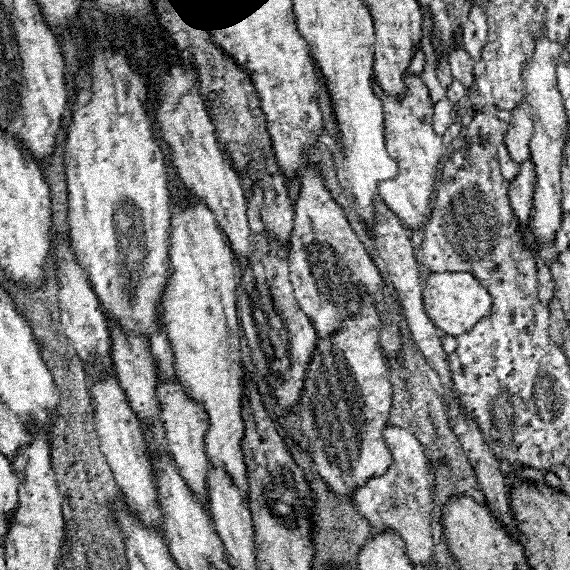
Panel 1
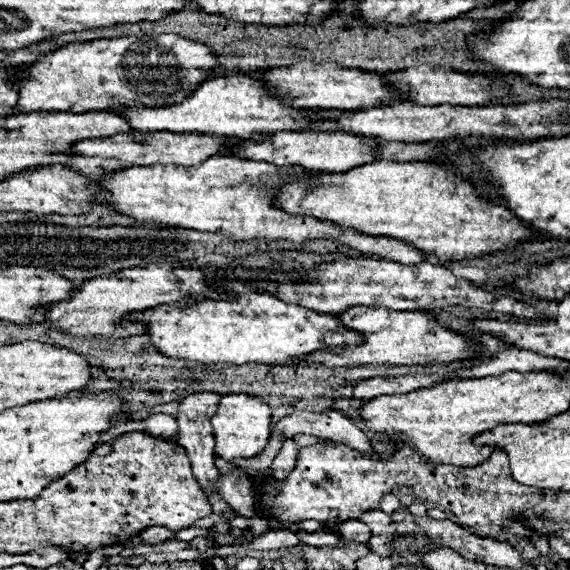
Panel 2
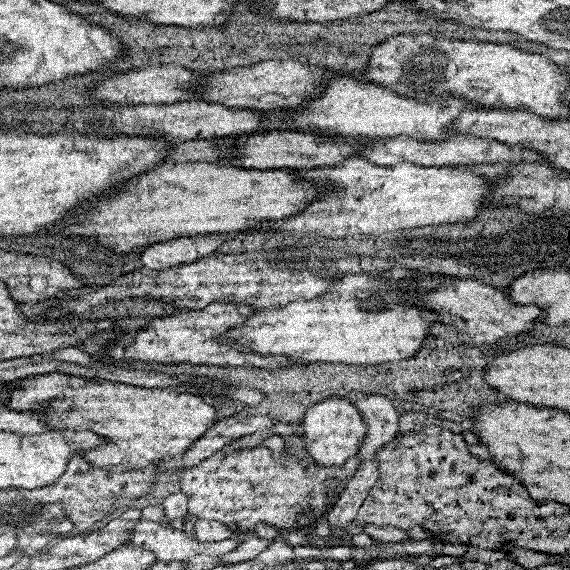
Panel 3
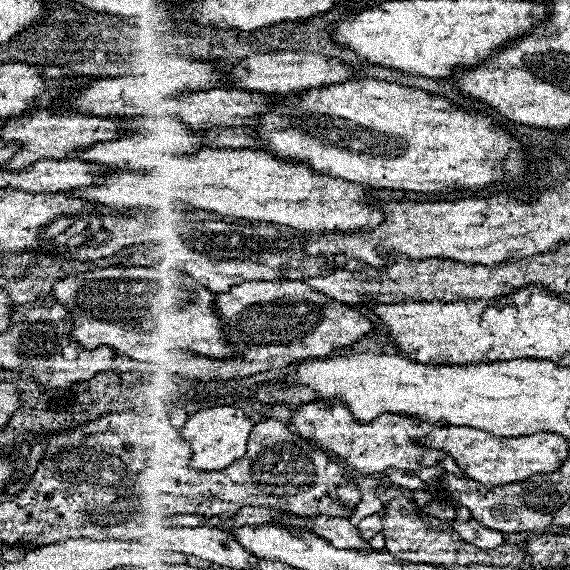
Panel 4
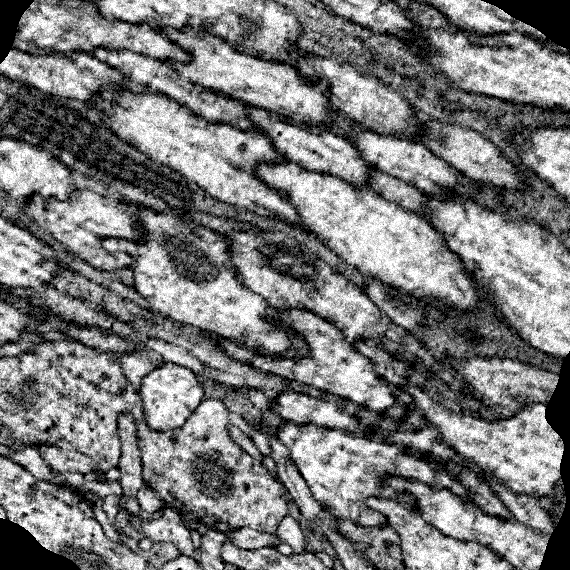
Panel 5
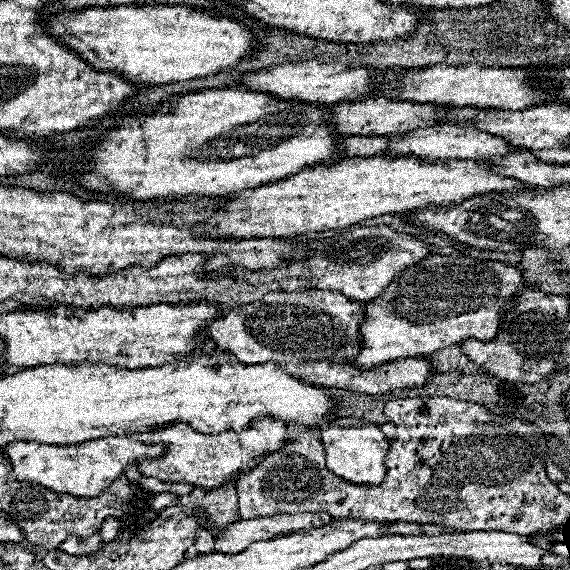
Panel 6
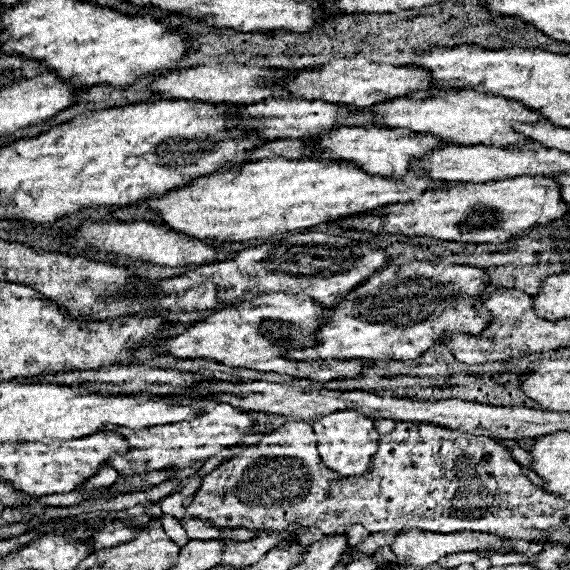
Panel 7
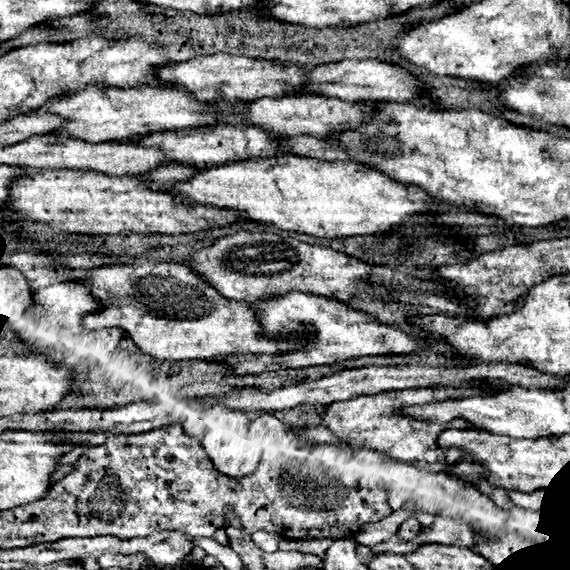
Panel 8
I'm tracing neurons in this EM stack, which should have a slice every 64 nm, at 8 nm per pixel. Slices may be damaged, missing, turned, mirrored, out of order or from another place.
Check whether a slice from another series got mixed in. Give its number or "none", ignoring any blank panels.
none

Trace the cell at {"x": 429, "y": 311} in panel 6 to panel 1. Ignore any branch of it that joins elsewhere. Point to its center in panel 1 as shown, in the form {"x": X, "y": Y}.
{"x": 347, "y": 395}

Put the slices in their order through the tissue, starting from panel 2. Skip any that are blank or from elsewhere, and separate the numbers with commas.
2, 3, 5, 8, 7, 1, 4, 6

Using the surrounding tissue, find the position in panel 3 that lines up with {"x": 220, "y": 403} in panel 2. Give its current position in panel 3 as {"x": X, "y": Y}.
{"x": 349, "y": 403}

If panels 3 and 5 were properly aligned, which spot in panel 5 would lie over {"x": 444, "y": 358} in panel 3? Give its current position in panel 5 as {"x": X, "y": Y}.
{"x": 109, "y": 280}

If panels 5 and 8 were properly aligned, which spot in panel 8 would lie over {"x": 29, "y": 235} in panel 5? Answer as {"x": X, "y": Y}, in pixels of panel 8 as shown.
{"x": 42, "y": 355}

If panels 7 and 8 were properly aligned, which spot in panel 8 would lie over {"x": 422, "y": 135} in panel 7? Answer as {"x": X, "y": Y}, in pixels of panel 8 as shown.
{"x": 138, "y": 131}

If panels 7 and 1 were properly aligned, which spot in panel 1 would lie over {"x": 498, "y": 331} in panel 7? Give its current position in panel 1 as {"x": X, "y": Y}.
{"x": 392, "y": 476}

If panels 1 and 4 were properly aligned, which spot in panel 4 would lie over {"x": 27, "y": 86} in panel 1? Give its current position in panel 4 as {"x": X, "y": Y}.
{"x": 551, "y": 87}

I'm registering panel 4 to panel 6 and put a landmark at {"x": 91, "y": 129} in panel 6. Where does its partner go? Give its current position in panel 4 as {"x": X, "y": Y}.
{"x": 478, "y": 120}

